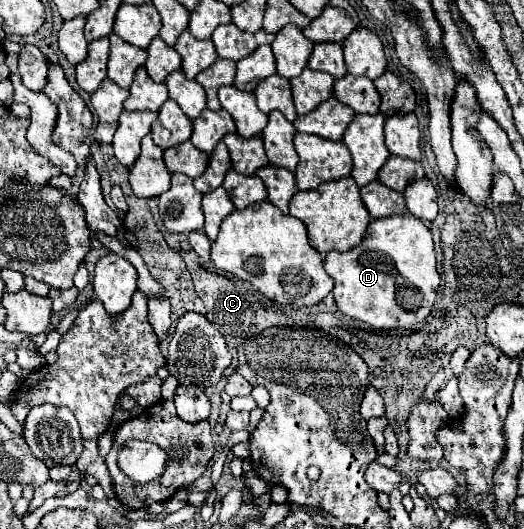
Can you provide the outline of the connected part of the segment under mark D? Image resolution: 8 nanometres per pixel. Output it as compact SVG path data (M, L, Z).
M411 213L371 221L359 245L349 251L327 253L325 271L335 279L333 295L339 311L361 321L357 323L359 327L353 327L353 339L349 343L359 357L391 355L391 333L399 331L399 325L427 321L441 283L431 233Z

